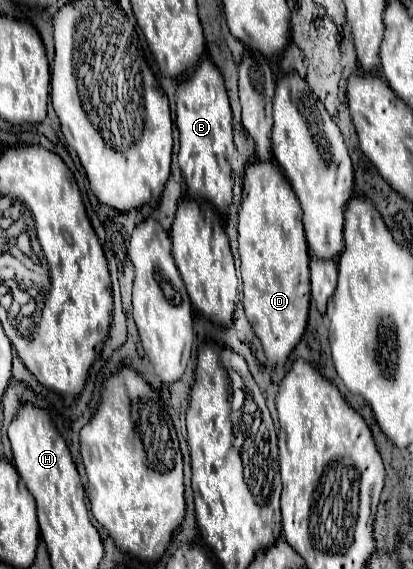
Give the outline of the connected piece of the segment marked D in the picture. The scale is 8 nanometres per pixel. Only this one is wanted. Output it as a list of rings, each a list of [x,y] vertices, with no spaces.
[[[268,162],[248,166],[242,186],[242,208],[238,214],[240,274],[244,310],[260,338],[264,354],[274,364],[284,364],[300,342],[308,320],[310,304],[310,256],[302,228],[302,208],[290,182]]]

